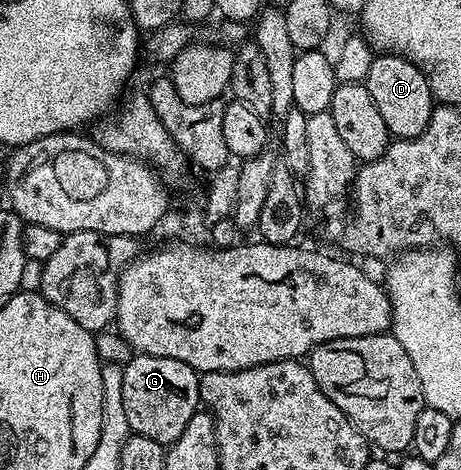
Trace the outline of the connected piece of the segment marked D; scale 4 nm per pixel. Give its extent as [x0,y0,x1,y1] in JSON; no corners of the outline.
[364,53,436,139]

